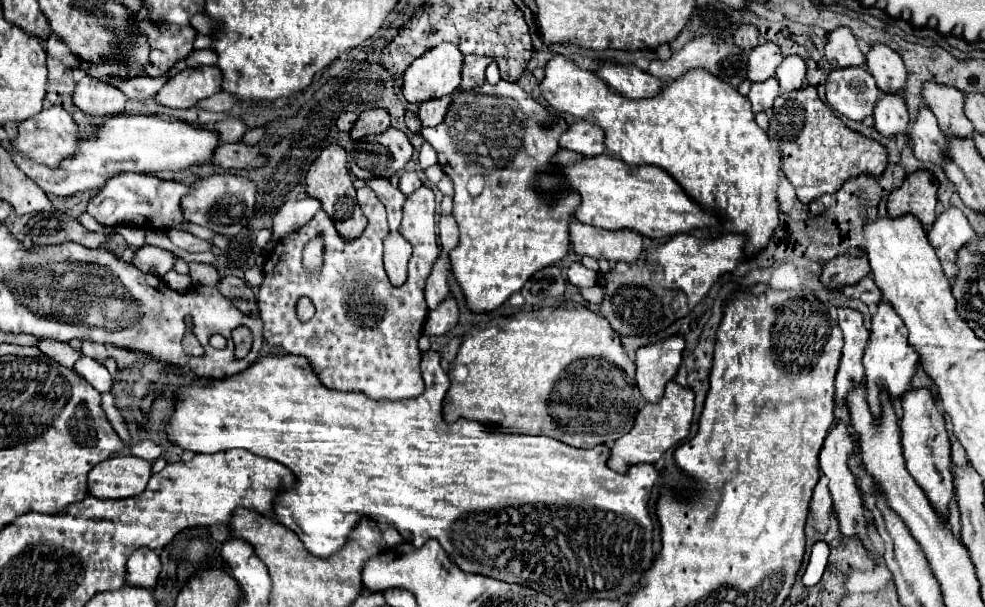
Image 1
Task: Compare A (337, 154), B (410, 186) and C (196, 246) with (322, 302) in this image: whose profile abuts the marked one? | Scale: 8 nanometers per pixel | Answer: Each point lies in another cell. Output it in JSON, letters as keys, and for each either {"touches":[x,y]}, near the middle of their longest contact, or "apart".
{"A":{"touches":[335,227]},"B":{"touches":[415,190]},"C":"apart"}

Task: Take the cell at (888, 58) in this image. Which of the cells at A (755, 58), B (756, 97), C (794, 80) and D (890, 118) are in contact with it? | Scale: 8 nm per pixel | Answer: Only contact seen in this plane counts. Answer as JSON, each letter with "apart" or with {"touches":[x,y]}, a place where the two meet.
{"A":"apart","B":"apart","C":"apart","D":{"touches":[893,94]}}

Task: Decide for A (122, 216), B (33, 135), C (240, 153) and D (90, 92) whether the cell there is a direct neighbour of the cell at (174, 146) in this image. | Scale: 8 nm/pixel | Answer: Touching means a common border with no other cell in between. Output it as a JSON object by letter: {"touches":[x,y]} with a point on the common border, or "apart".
{"A":{"touches":[129,172]},"B":{"touches":[42,162]},"C":{"touches":[213,152]},"D":{"touches":[116,114]}}

